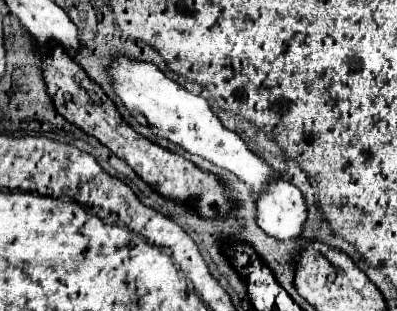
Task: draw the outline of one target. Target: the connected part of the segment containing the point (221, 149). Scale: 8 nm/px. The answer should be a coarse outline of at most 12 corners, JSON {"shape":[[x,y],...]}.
{"shape":[[110,63],[116,95],[156,135],[256,195],[284,179],[204,97],[156,65]]}

